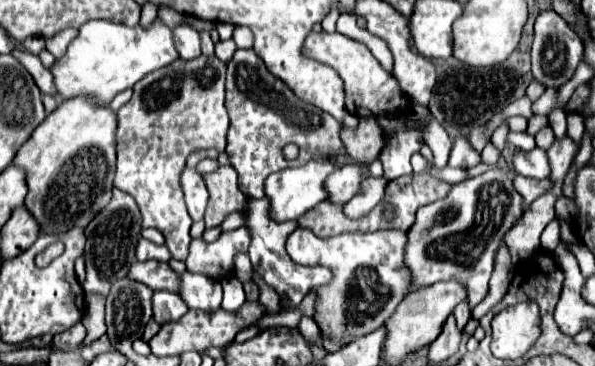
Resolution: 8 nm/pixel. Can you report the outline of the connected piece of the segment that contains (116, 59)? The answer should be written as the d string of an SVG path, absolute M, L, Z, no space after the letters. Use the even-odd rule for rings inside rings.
M155 18L149 28L143 28L141 24L131 28L111 20L89 20L79 28L79 36L69 44L65 56L55 62L51 72L63 100L89 94L95 104L109 104L115 94L133 88L145 74L165 68L177 58L173 30L161 18Z

